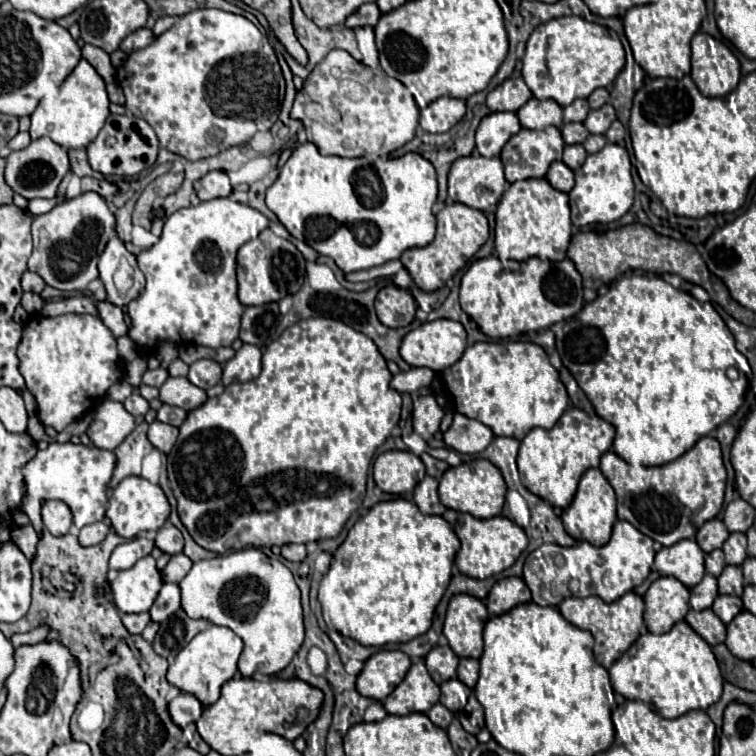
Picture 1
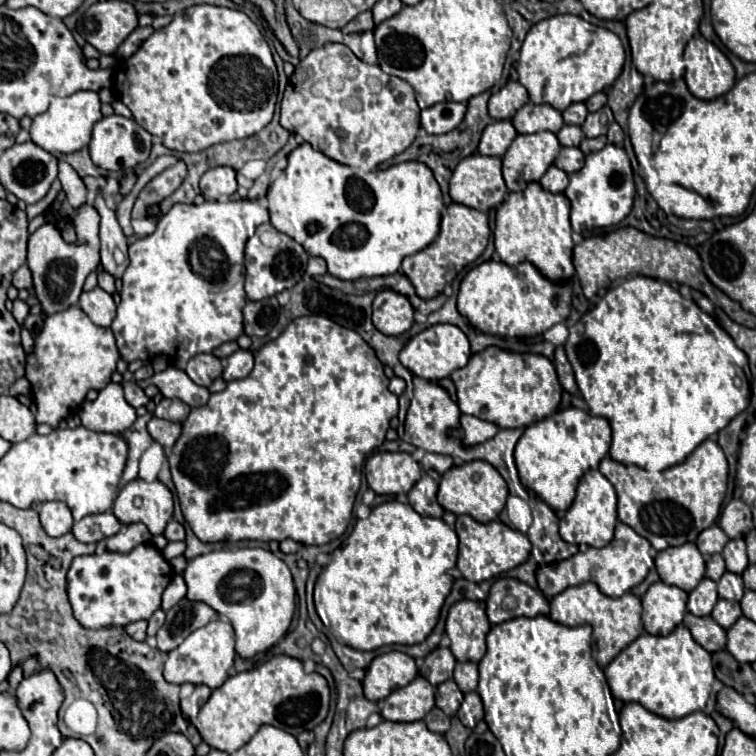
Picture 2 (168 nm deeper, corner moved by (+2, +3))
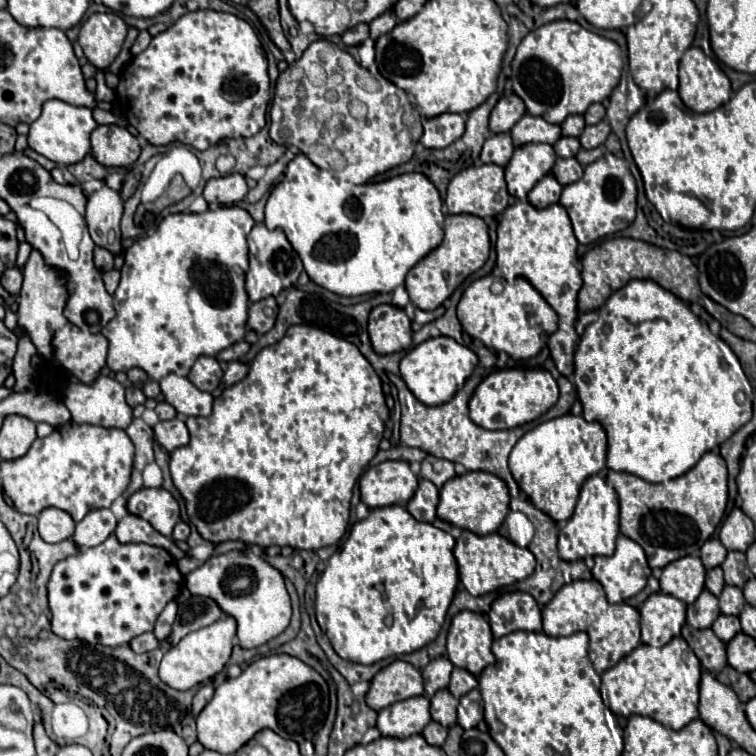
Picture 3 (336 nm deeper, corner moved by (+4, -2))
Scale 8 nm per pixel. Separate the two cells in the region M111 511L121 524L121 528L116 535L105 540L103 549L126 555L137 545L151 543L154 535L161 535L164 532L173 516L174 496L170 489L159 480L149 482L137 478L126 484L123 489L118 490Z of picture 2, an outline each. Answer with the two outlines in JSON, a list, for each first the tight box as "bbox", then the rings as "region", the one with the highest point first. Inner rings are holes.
[{"bbox":[112,478,174,536],"region":[[[137,478],[118,490],[112,513],[123,525],[144,523],[154,536],[161,535],[174,511],[174,496],[170,489],[156,481]]]},{"bbox":[103,523,153,555],"region":[[[132,523],[123,525],[120,531],[112,537],[108,537],[103,543],[103,549],[112,553],[126,555],[136,548],[137,545],[151,543],[153,535],[148,531],[144,523]]]}]

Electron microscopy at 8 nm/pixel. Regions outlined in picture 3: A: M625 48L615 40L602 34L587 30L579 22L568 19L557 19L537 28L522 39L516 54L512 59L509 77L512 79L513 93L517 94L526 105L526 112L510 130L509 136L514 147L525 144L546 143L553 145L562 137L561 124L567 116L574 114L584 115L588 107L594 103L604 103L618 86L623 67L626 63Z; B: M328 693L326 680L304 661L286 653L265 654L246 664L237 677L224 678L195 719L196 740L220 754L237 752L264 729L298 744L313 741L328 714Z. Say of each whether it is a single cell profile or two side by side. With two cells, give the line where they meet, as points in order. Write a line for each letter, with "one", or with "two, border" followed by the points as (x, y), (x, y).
A: two, border (527, 113), (539, 115), (551, 123), (558, 123), (560, 125)
B: one

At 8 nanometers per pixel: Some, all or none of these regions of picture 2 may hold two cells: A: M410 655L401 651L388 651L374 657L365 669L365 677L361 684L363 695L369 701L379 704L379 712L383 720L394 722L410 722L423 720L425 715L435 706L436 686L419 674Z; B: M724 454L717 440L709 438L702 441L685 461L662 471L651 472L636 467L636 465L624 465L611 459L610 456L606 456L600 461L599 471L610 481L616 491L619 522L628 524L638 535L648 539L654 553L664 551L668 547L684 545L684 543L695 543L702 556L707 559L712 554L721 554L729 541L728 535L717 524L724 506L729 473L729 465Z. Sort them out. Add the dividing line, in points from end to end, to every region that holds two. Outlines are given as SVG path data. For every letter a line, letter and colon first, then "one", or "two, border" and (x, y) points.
A: two, border (419, 674), (406, 684), (395, 688), (378, 703)
B: two, border (716, 522), (714, 521), (706, 526), (695, 537), (695, 542)

